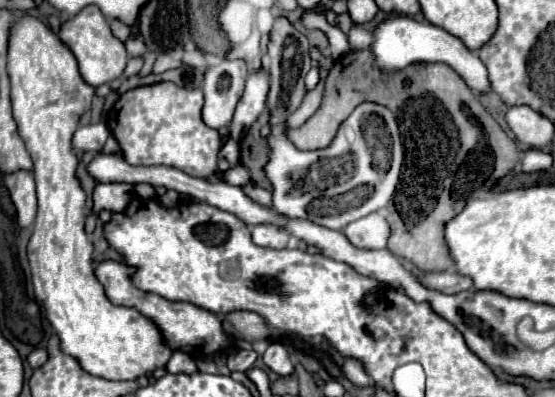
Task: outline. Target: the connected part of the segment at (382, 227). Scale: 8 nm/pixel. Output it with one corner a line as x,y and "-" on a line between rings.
371,213
347,225
343,233
359,249
385,249
391,229
381,213

